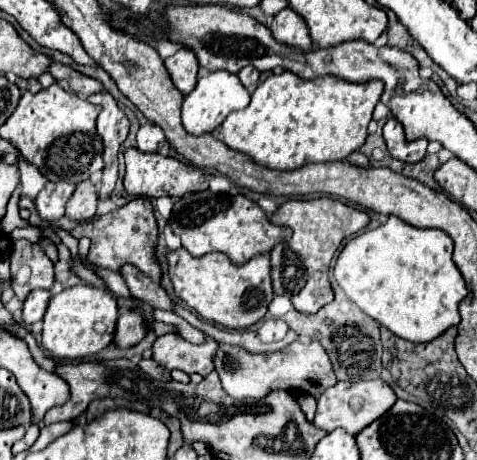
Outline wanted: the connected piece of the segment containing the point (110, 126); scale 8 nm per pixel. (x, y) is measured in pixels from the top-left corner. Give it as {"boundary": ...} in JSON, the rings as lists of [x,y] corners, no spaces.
{"boundary":[[[105,89],[91,95],[89,103],[101,105],[101,113],[97,117],[97,131],[103,137],[103,159],[105,159],[105,169],[103,169],[103,179],[101,179],[101,189],[99,195],[107,197],[117,181],[117,153],[121,143],[127,139],[129,133],[129,119],[127,115],[119,109],[117,101],[107,93]]]}

